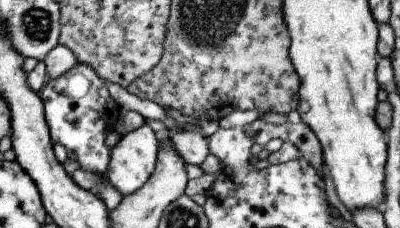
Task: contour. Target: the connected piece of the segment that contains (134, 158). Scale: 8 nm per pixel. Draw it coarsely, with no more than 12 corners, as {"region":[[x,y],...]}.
{"region":[[143,123],[111,149],[106,177],[132,194],[151,177],[160,143]]}

